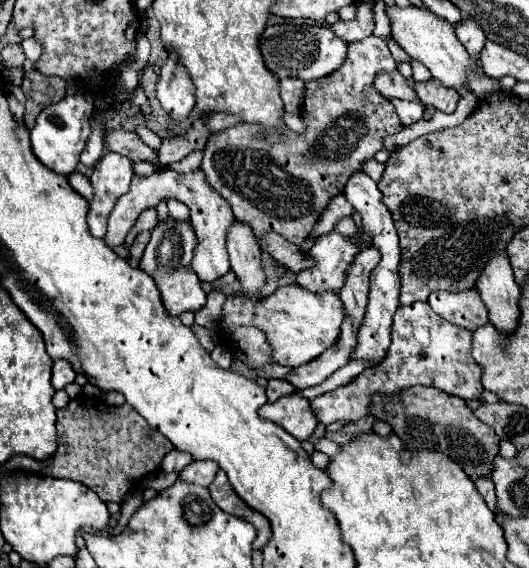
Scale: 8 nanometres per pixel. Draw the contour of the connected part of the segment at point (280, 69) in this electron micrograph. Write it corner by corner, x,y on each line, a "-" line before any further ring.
271,24
259,38
259,50
267,70
277,78
299,78
303,82
329,76
339,68
347,56
347,44
323,26
297,26
297,24

